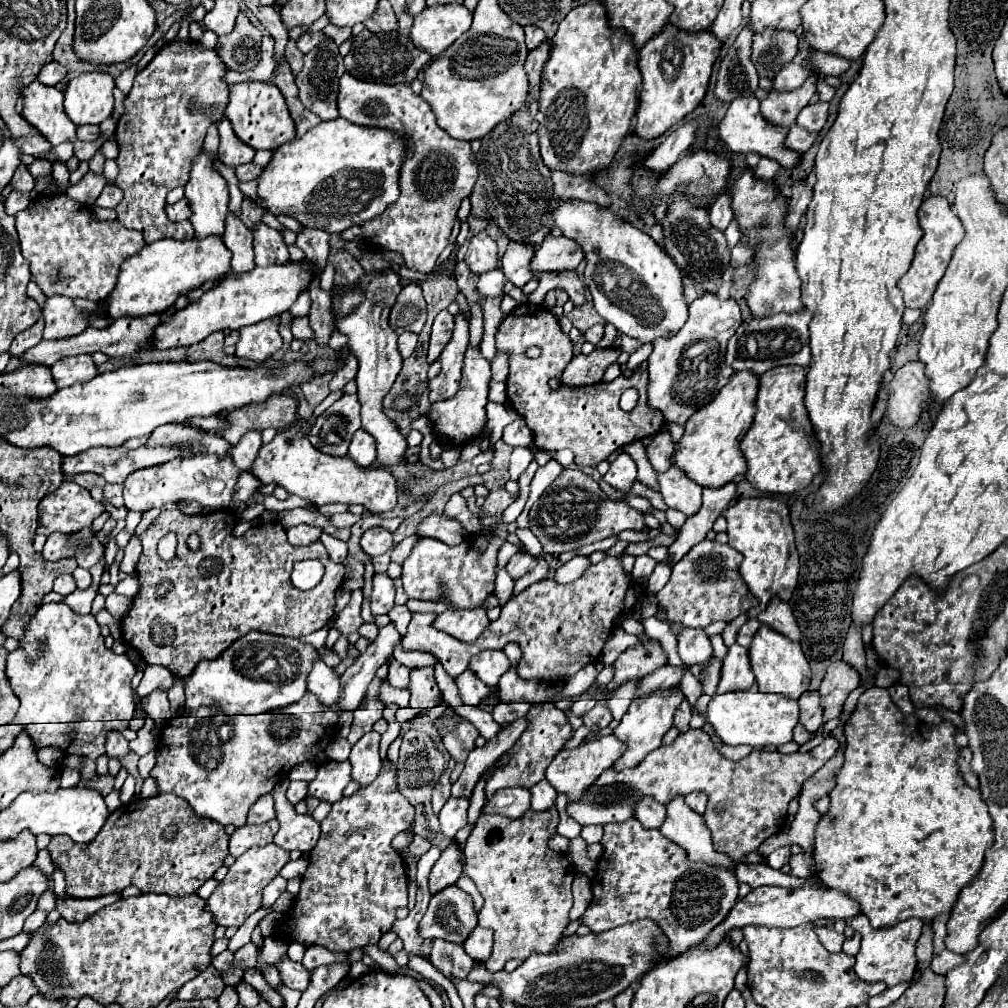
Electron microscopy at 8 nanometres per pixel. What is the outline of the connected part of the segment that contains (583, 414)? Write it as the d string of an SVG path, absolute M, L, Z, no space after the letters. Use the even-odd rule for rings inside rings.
M520 305L516 307L500 325L496 333L496 349L510 353L510 375L506 379L508 387L508 401L512 403L514 411L526 419L528 427L532 429L536 447L542 451L560 451L570 449L574 451L576 465L592 465L596 467L600 461L608 459L616 449L640 441L644 437L656 435L656 431L664 425L664 417L660 411L654 411L646 403L646 387L648 387L648 373L634 371L632 377L614 379L612 383L596 383L588 387L566 387L560 385L558 391L550 391L548 381L550 377L560 377L562 369L572 359L572 343L568 335L562 333L558 319L542 305ZM528 347L540 347L542 355L530 359L524 355ZM634 387L638 391L638 405L634 411L626 413L618 407L620 395Z

